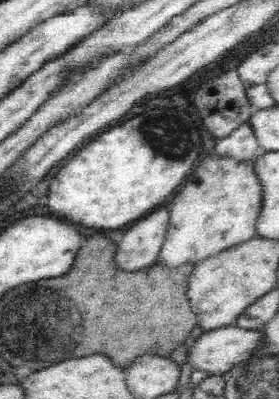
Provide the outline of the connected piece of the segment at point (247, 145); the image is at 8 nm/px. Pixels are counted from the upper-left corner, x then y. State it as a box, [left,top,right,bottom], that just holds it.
[211,122,260,162]

